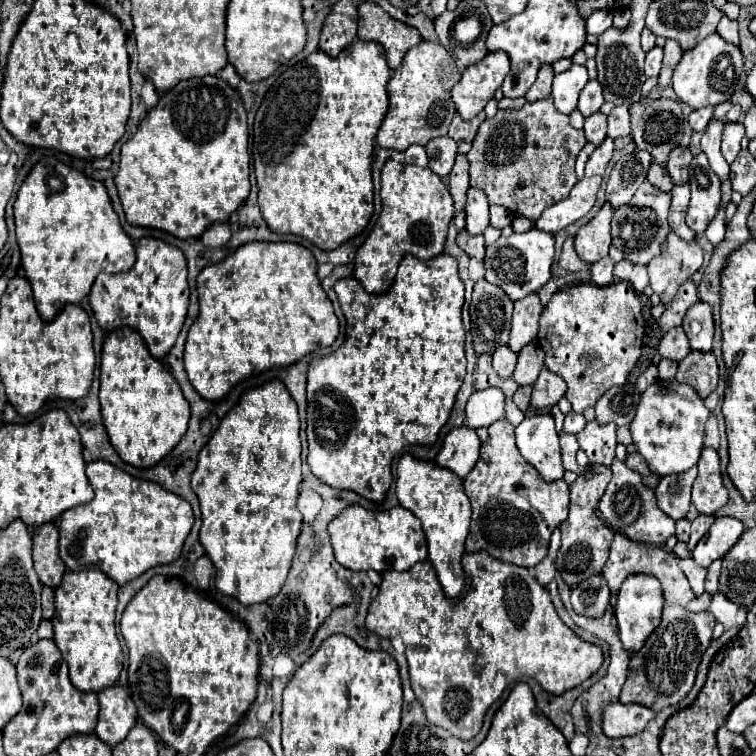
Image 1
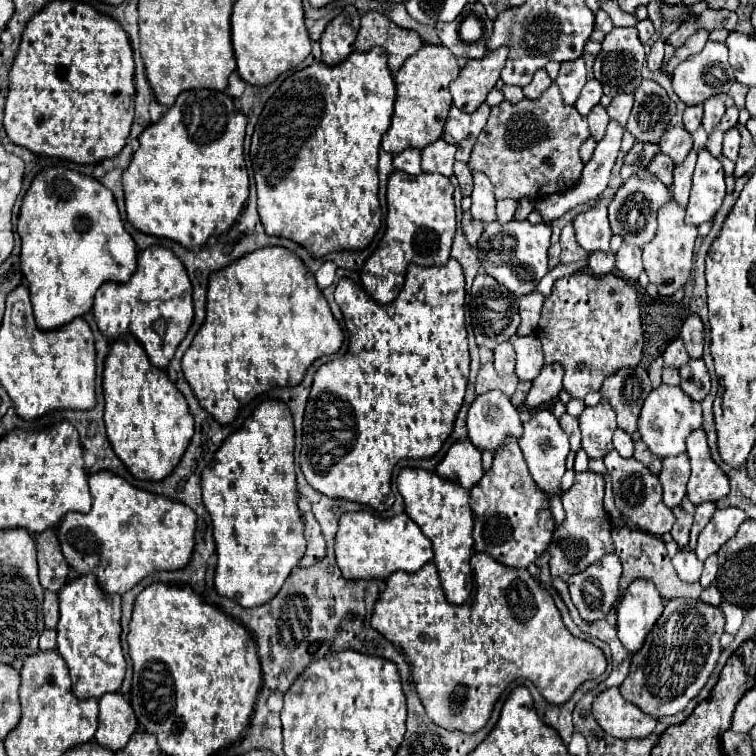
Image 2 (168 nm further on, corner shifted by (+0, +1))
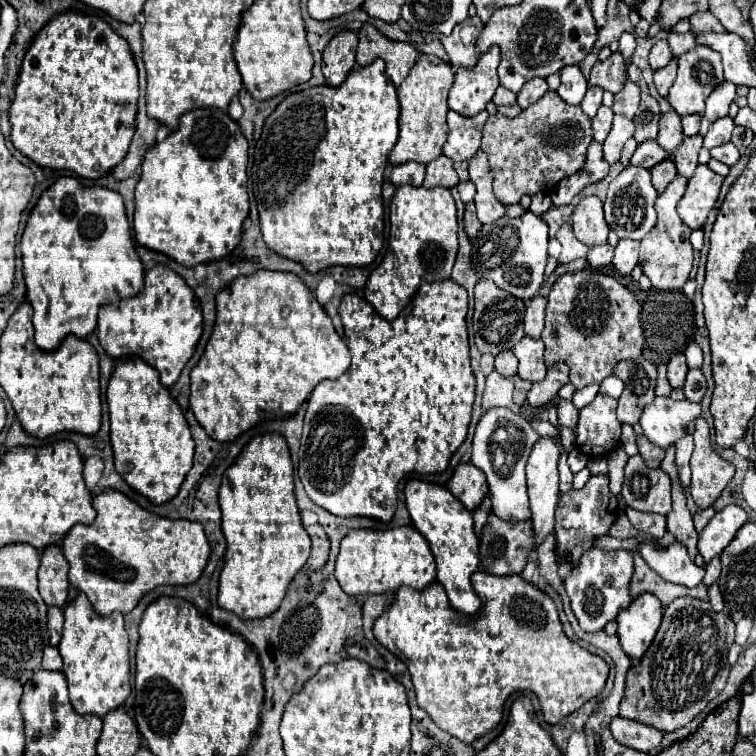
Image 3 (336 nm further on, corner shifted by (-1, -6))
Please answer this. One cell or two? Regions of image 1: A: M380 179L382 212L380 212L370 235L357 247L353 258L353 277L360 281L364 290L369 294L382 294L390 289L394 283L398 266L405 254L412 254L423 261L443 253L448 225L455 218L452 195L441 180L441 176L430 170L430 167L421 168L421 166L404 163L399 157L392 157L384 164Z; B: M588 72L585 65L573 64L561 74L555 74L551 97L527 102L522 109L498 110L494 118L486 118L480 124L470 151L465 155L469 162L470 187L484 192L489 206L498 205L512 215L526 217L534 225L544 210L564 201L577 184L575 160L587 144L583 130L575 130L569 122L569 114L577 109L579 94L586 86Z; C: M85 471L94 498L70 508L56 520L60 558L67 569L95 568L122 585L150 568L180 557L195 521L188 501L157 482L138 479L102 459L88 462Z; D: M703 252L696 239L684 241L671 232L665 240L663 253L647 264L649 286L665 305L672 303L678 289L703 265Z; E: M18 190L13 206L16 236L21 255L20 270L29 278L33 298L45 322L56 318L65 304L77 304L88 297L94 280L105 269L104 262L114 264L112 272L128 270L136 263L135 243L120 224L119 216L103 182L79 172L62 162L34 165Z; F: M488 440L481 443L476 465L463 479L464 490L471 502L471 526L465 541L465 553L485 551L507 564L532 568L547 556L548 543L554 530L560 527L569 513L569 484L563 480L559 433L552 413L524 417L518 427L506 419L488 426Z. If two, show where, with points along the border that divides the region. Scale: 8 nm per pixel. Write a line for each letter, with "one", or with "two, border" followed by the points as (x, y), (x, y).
A: one
B: two, border (551, 96), (555, 109), (568, 115)
C: one
D: one
E: one
F: two, border (515, 427), (514, 441), (519, 453), (545, 479), (561, 478)

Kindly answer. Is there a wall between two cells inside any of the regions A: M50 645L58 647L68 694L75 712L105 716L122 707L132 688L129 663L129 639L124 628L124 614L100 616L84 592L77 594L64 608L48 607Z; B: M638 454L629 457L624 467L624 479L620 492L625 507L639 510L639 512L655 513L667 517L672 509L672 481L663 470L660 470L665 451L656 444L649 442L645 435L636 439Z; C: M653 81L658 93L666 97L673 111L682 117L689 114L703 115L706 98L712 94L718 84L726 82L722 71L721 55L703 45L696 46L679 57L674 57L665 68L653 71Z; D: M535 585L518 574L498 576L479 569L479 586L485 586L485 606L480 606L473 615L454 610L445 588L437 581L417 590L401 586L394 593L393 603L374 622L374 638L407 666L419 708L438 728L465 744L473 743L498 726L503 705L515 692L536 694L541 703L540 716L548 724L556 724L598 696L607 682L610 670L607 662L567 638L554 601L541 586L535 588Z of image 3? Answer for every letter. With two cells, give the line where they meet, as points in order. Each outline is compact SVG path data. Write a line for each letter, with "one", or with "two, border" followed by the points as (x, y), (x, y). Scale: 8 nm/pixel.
A: two, border (63, 608), (63, 623), (58, 646)
B: two, border (638, 452), (649, 467), (659, 469)
C: two, border (678, 57), (674, 80), (666, 96)
D: one

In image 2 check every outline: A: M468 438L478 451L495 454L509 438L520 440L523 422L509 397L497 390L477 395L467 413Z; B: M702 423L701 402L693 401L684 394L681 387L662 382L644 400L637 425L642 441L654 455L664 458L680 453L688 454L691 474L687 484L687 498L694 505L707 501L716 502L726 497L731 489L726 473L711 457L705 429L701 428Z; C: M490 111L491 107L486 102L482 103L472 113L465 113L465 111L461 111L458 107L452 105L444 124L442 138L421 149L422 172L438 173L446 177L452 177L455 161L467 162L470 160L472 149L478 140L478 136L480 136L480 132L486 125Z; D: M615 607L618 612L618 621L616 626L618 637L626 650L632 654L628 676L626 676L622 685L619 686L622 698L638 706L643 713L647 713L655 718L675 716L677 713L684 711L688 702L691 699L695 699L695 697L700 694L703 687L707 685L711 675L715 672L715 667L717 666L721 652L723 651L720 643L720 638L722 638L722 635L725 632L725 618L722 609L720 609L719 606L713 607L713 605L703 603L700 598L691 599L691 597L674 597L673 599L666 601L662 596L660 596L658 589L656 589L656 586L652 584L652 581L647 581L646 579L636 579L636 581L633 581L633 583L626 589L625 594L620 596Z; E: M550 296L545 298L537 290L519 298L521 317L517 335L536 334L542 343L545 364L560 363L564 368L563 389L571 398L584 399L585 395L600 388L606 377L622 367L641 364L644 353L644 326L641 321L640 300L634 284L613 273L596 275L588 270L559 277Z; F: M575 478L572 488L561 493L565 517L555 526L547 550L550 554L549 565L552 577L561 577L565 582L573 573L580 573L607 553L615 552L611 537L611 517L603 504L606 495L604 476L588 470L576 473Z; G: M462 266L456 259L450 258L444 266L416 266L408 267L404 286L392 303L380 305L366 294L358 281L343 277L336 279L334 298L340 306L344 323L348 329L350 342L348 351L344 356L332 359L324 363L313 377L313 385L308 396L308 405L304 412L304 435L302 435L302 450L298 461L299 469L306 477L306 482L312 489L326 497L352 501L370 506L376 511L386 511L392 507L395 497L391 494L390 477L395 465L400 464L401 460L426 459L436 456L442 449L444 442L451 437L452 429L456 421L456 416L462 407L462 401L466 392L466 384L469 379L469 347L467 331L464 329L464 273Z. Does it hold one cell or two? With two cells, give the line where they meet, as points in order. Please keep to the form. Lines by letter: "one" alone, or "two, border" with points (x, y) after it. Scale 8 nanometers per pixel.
A: one
B: two, border (700, 428), (695, 428), (686, 438), (685, 452)
C: two, border (441, 138), (455, 148), (455, 160)
D: two, border (666, 601), (655, 623), (645, 636), (643, 643), (632, 655)
E: two, border (545, 298), (542, 303), (535, 333)
F: one
G: one

